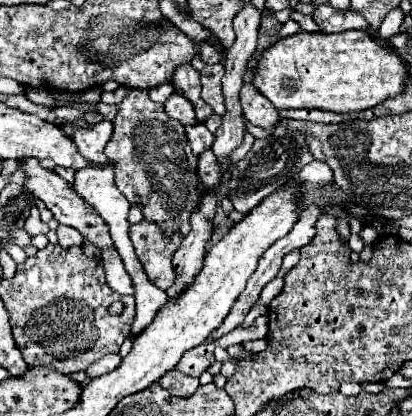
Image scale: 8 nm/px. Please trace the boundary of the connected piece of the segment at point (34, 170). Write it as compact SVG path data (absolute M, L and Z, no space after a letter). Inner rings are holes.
M28 157L22 159L22 171L26 175L26 183L24 187L40 201L46 203L46 207L52 211L54 219L62 225L74 227L78 229L90 243L94 243L98 249L100 247L114 247L110 235L108 235L108 227L104 227L104 223L100 221L100 215L96 215L96 211L92 211L92 207L88 207L88 203L84 203L84 199L80 199L80 195L76 195L76 191L72 191L72 187L58 177L54 171L48 171L44 167L40 167L36 157Z

